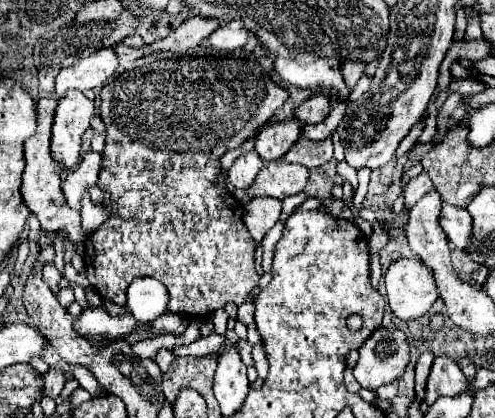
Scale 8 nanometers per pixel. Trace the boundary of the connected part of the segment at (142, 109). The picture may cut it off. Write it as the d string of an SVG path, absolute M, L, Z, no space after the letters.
M202 42L198 46L194 46L194 50L186 52L186 54L178 54L178 52L156 52L156 54L148 54L144 58L134 60L132 68L124 70L122 74L118 74L110 84L106 84L100 90L100 118L106 126L106 146L102 150L102 170L98 174L98 188L104 192L102 202L98 202L98 206L104 206L110 210L110 218L106 222L102 222L98 226L98 230L94 234L90 234L86 238L86 254L84 254L84 264L86 264L86 278L88 282L96 288L96 292L118 306L126 306L126 288L130 286L130 282L134 278L142 278L142 276L150 276L160 280L166 290L168 290L168 312L174 314L182 314L186 318L204 318L210 316L214 310L224 308L228 302L234 302L236 306L240 306L246 298L248 292L252 292L260 280L260 276L256 274L254 268L254 240L250 236L250 232L244 226L242 220L242 204L230 194L226 192L226 188L218 186L218 176L222 174L220 168L220 156L226 154L228 150L240 148L246 140L254 138L254 134L274 116L274 112L288 100L290 92L282 86L278 86L264 70L262 66L248 58L248 56L238 56L238 54L220 54L208 48L208 42Z

